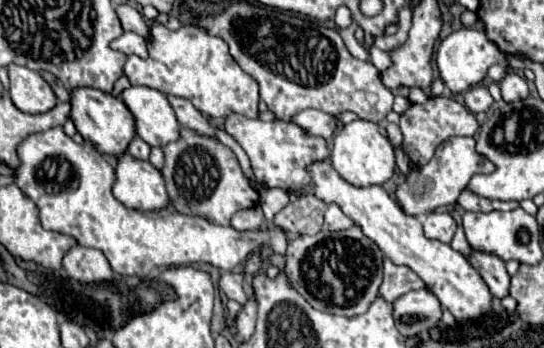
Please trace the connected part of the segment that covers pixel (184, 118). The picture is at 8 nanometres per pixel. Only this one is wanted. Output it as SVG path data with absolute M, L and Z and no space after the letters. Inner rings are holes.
M167 94L167 100L173 106L181 126L187 126L187 128L191 128L199 134L205 134L205 136L215 136L213 126L207 122L207 118L203 118L203 114L189 100L177 98L177 96L171 96L171 94Z

